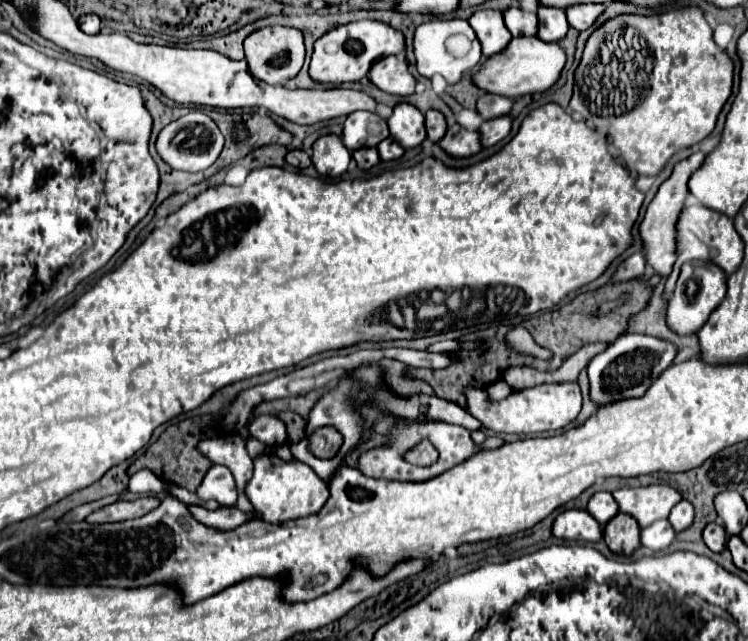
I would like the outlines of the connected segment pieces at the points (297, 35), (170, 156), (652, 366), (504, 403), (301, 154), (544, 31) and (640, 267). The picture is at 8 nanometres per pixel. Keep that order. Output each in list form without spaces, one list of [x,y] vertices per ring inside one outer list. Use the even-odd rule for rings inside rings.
[[[291,27],[257,29],[245,39],[245,59],[249,63],[249,71],[257,79],[271,85],[281,85],[281,81],[293,79],[297,71],[303,67],[303,61],[305,61],[303,35],[299,29],[291,29]]]
[[[191,111],[185,117],[179,117],[177,121],[165,125],[157,137],[155,147],[157,147],[157,153],[161,155],[161,159],[171,169],[195,173],[195,171],[203,171],[203,169],[211,167],[217,161],[217,157],[223,149],[223,135],[221,135],[217,123],[209,115],[205,115],[201,111]]]
[[[623,335],[615,339],[605,351],[595,355],[589,365],[589,381],[591,381],[591,399],[597,405],[605,405],[619,399],[641,397],[647,387],[671,365],[677,349],[663,341],[649,335]]]
[[[577,381],[571,383],[543,383],[529,389],[513,391],[501,401],[490,401],[486,389],[467,387],[465,391],[467,411],[477,417],[483,427],[495,433],[537,435],[543,431],[555,431],[577,419],[581,411],[581,389]]]
[[[291,149],[289,153],[287,153],[287,163],[289,165],[293,165],[293,167],[299,167],[299,169],[305,169],[305,167],[309,167],[311,165],[311,157],[303,151],[303,149]]]
[[[539,7],[537,17],[539,17],[539,33],[537,33],[539,39],[555,43],[567,35],[569,23],[567,23],[567,15],[563,9]]]
[[[633,253],[625,261],[621,261],[611,277],[609,283],[625,283],[625,281],[635,281],[645,273],[645,257],[643,253]]]

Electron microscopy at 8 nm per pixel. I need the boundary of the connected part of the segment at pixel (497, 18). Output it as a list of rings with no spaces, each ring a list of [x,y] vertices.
[[[493,9],[475,11],[469,19],[469,25],[475,29],[481,41],[485,59],[503,51],[503,47],[507,47],[507,43],[511,41],[511,33],[503,23],[503,13],[499,11],[493,11]]]

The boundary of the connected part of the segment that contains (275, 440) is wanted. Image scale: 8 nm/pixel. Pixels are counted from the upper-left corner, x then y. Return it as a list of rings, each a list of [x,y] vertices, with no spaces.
[[[255,415],[247,423],[249,433],[253,433],[259,441],[267,443],[269,447],[279,447],[287,443],[287,427],[277,415]]]

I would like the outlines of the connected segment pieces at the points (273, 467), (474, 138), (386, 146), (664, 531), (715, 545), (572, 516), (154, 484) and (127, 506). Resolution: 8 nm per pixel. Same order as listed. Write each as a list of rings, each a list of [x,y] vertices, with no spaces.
[[[265,453],[255,461],[253,479],[247,485],[247,497],[263,521],[283,523],[317,513],[329,499],[329,487],[309,465],[301,461],[287,463],[273,453]]]
[[[459,123],[451,125],[445,133],[445,137],[439,141],[439,145],[453,157],[469,157],[481,151],[479,143],[479,131],[469,131],[461,127]]]
[[[387,137],[383,143],[379,143],[377,151],[379,151],[379,155],[381,155],[383,161],[391,161],[391,159],[399,159],[405,149],[399,143],[395,143],[391,137]]]
[[[667,519],[655,521],[649,527],[641,529],[641,543],[643,543],[643,547],[649,547],[653,551],[667,549],[673,539],[675,539],[675,529],[671,527],[671,523]]]
[[[709,523],[705,529],[703,529],[703,539],[707,543],[707,547],[715,553],[721,553],[727,545],[727,533],[723,531],[721,525],[717,523]]]
[[[563,511],[553,523],[553,535],[569,541],[601,541],[603,527],[587,511]]]
[[[139,469],[135,475],[131,475],[129,491],[137,493],[137,495],[165,493],[165,481],[161,481],[151,469]]]
[[[139,497],[135,501],[115,501],[111,505],[105,505],[97,511],[93,511],[91,515],[87,515],[87,521],[91,523],[113,523],[113,521],[125,521],[125,519],[135,519],[141,517],[145,513],[149,513],[151,509],[155,509],[159,505],[157,497]]]

